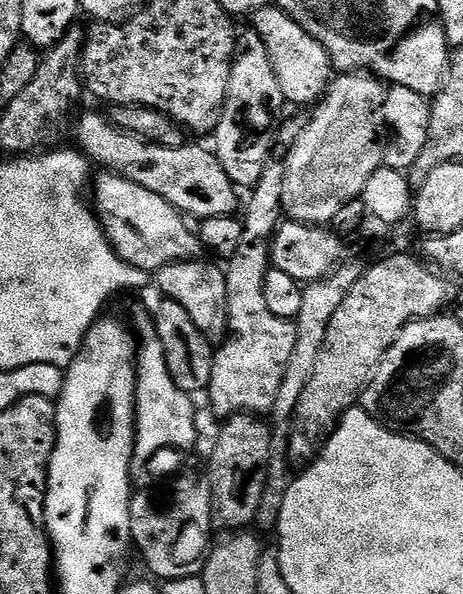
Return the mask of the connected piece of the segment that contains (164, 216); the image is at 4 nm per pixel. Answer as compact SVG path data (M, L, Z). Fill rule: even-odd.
M100 172L91 183L90 198L109 244L134 269L155 272L171 262L194 262L205 257L200 235L187 233L180 211L150 192L150 188L142 188L142 184L134 184L134 180L126 180L121 174Z

